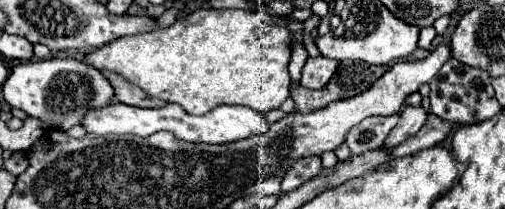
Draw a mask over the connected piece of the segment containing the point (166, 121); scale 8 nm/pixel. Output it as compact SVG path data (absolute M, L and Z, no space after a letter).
M113 103L113 107L107 107L105 111L89 111L89 115L85 115L83 119L83 125L93 135L131 133L139 137L149 137L151 133L157 133L157 131L171 131L177 139L191 141L191 143L231 143L231 141L247 139L251 135L263 135L269 130L265 115L251 107L219 105L205 115L191 115L185 109L181 109L177 103L169 103L159 109L139 109L123 103Z

